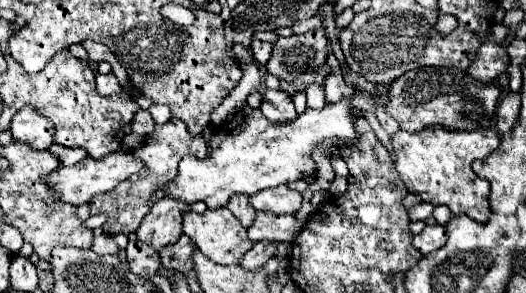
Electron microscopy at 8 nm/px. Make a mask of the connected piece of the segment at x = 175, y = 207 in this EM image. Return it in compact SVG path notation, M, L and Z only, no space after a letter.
M178 198L158 200L136 230L138 240L156 250L174 244L182 234L182 214L178 212L190 212L190 204L178 202Z

